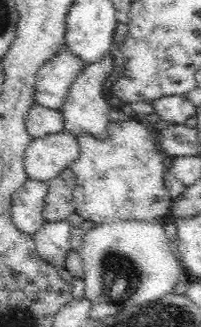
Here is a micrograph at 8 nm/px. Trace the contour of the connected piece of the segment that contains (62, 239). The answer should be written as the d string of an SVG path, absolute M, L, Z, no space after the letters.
M65 220L47 222L34 234L40 257L59 270L64 268L67 253L71 250L69 244L71 230L71 225Z

